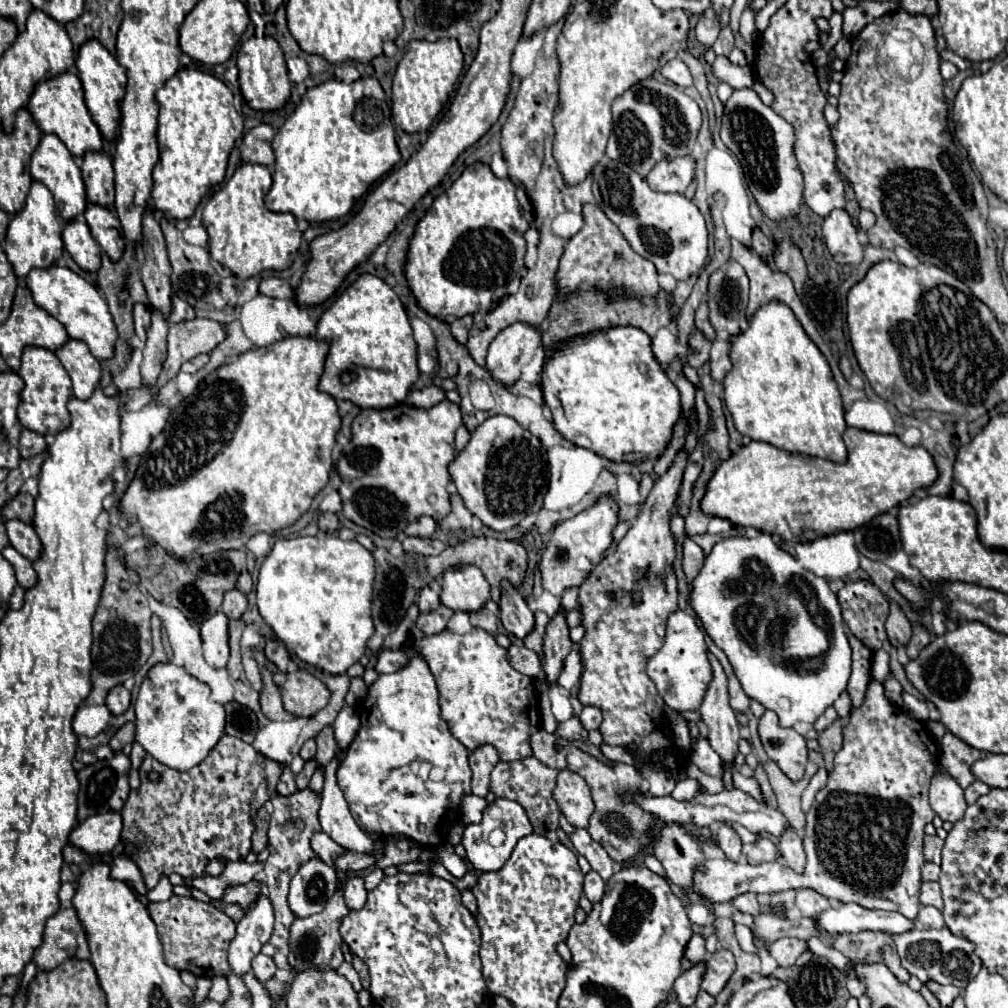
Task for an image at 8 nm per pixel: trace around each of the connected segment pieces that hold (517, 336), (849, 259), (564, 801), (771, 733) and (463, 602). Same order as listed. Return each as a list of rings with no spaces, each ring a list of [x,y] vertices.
[[[525,322],[503,328],[489,346],[487,370],[499,384],[513,384],[521,376],[521,368],[531,362],[541,344],[543,330]]]
[[[835,210],[823,222],[823,236],[835,262],[857,266],[863,260],[863,246],[857,240],[857,228],[845,210]]]
[[[561,770],[557,778],[557,786],[553,790],[553,798],[559,804],[559,810],[563,812],[563,816],[575,828],[587,828],[589,816],[595,810],[595,804],[587,782],[579,774],[571,770]]]
[[[765,710],[759,718],[759,736],[767,756],[777,762],[791,780],[801,780],[807,764],[805,738],[793,728],[779,726],[779,718],[773,710]]]
[[[465,564],[459,568],[449,568],[443,574],[441,602],[453,612],[477,612],[489,598],[489,582],[479,568]]]

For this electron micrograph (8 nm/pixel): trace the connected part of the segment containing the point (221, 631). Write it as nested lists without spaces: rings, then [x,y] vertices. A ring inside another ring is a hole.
[[[217,612],[209,620],[203,622],[203,650],[205,660],[213,668],[225,668],[229,660],[229,646],[227,646],[227,616],[223,612]]]

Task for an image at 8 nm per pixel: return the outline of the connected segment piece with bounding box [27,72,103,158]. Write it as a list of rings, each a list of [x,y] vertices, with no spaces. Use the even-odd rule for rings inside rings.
[[[71,72],[59,74],[57,78],[51,78],[43,84],[39,84],[29,100],[29,112],[39,126],[43,134],[55,134],[71,152],[71,156],[79,158],[85,156],[87,152],[99,152],[103,146],[103,138],[99,128],[93,124],[85,100],[83,100],[83,86],[77,76]]]

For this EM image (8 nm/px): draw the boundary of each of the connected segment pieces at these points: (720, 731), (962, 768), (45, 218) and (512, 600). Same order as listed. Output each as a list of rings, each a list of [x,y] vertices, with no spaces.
[[[711,656],[713,666],[713,682],[709,684],[709,690],[705,694],[705,700],[701,704],[701,716],[703,722],[709,728],[709,744],[711,748],[721,756],[723,760],[723,784],[727,790],[733,790],[733,778],[731,778],[731,766],[735,764],[737,756],[737,744],[739,744],[739,724],[737,714],[729,706],[729,694],[727,694],[727,676],[715,656]]]
[[[947,732],[941,740],[939,746],[939,764],[941,768],[951,774],[961,788],[967,788],[975,778],[971,776],[971,764],[983,756],[987,756],[981,750],[971,748],[969,744],[965,744],[961,738],[957,738],[955,734]]]
[[[33,182],[31,190],[27,194],[25,208],[11,218],[3,250],[7,254],[7,260],[11,262],[15,276],[25,278],[33,268],[49,268],[57,262],[57,258],[63,254],[63,240],[61,240],[63,224],[55,214],[55,202],[51,192],[45,184]]]
[[[507,580],[501,582],[501,602],[499,602],[499,610],[501,610],[501,622],[505,626],[507,632],[511,632],[515,638],[527,636],[527,632],[531,632],[535,618],[533,612],[529,610],[525,598],[519,594],[519,590],[515,586],[511,586]]]

